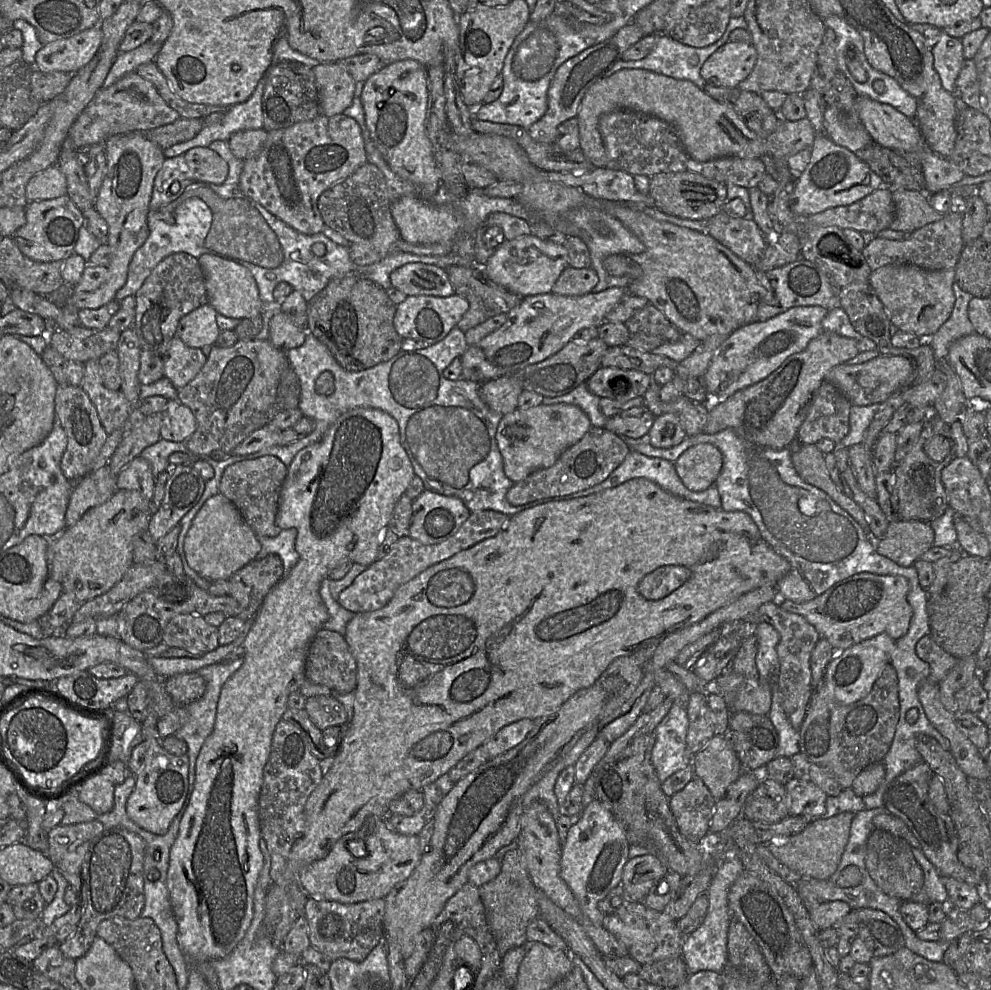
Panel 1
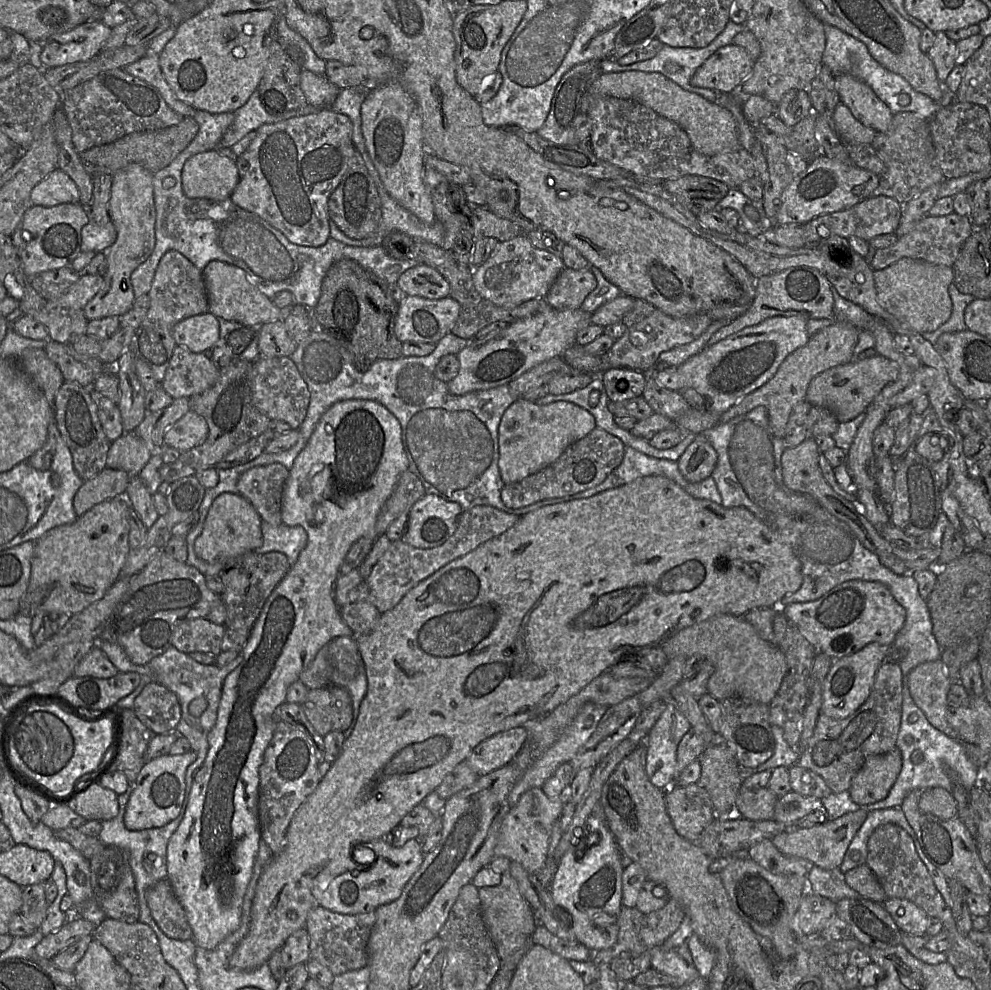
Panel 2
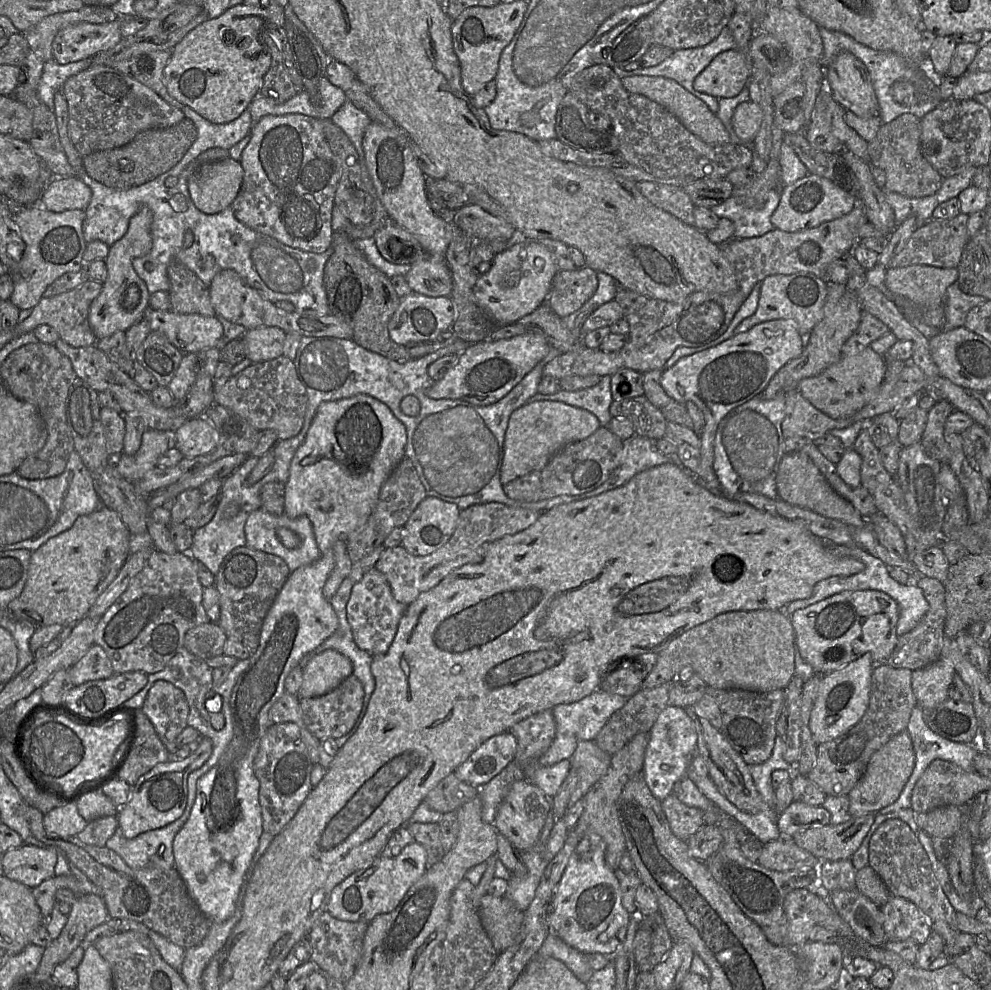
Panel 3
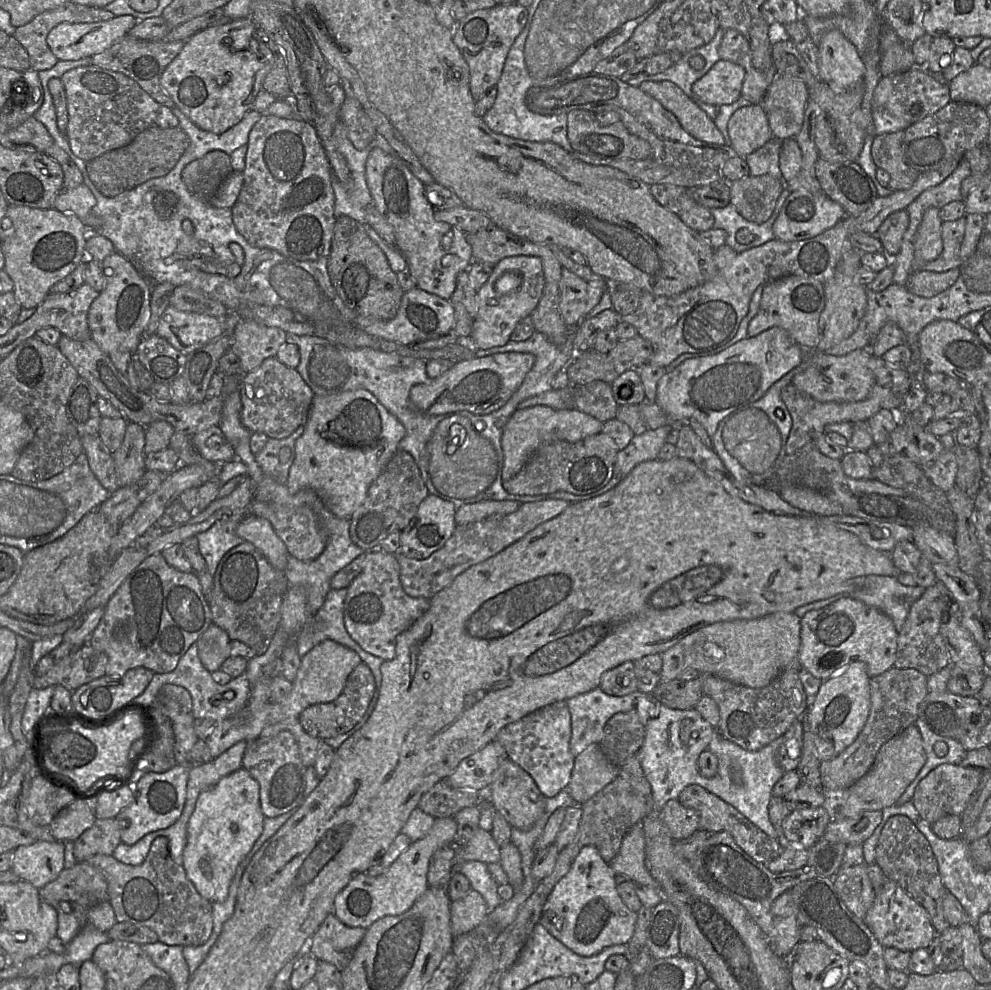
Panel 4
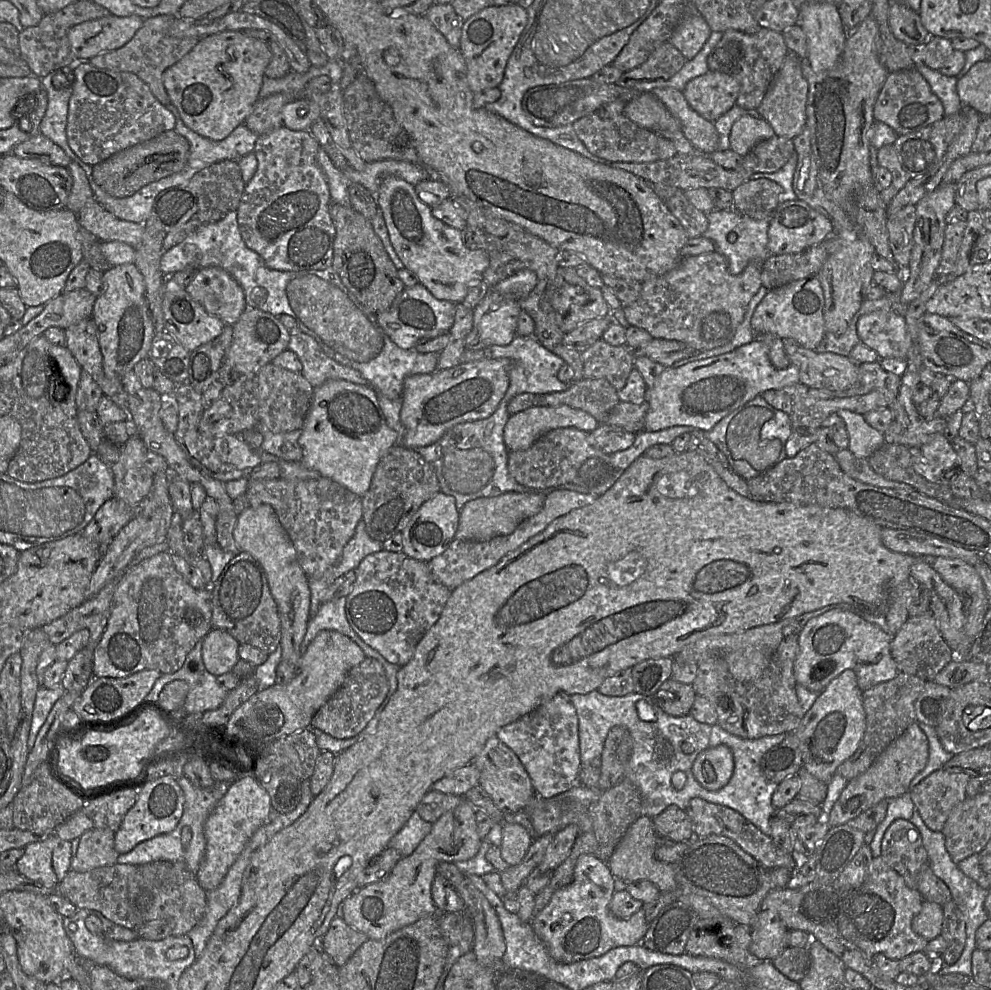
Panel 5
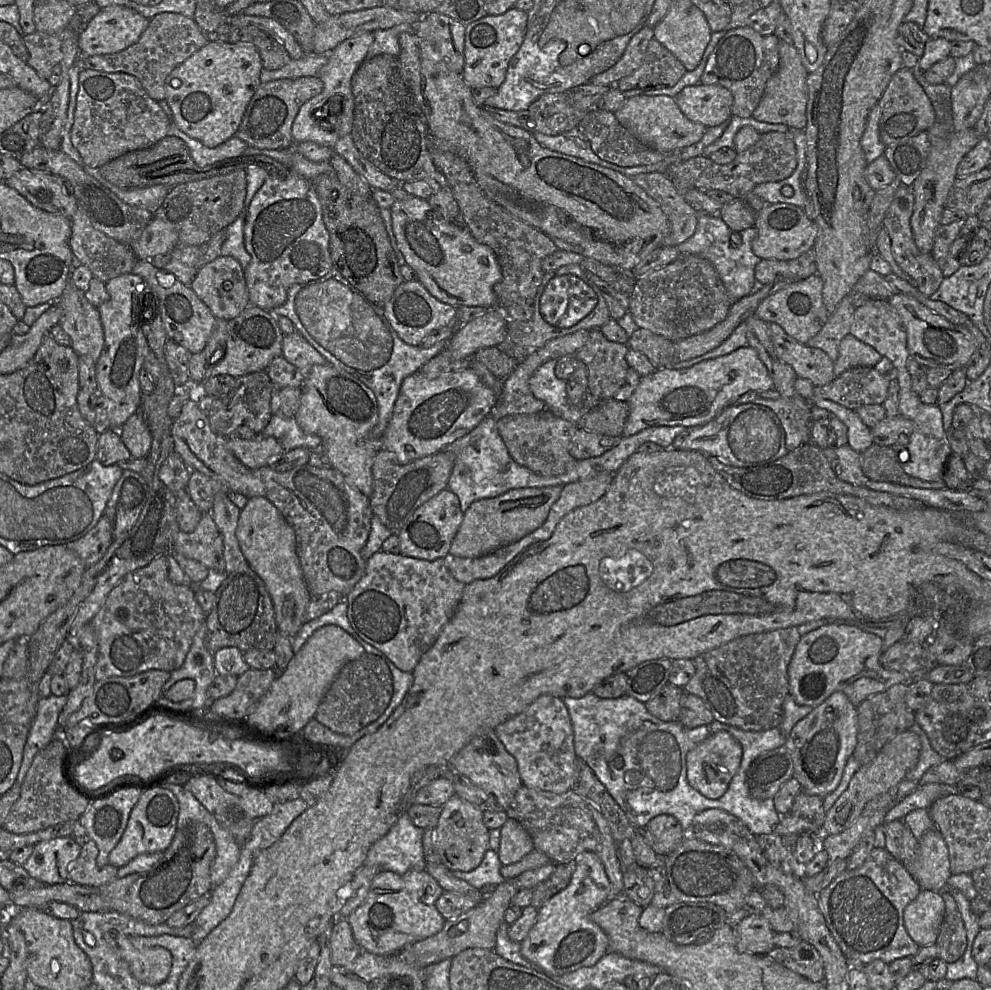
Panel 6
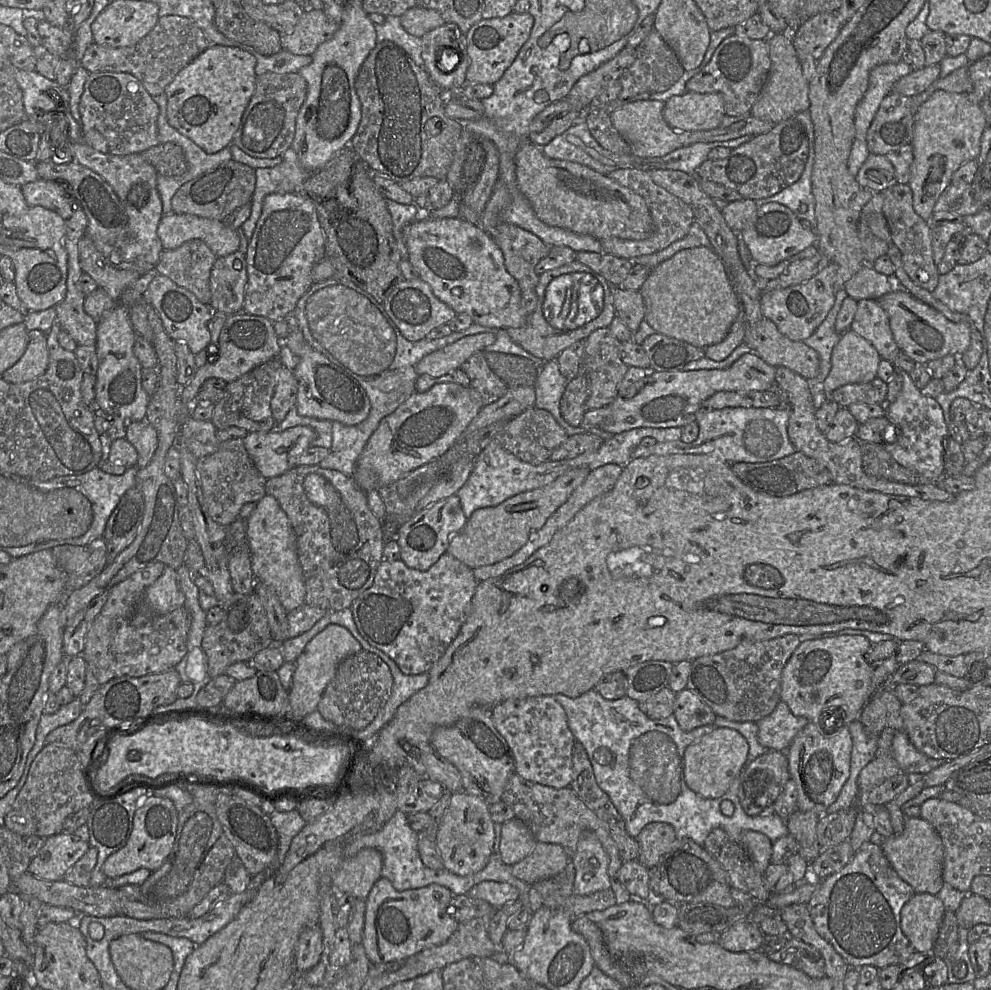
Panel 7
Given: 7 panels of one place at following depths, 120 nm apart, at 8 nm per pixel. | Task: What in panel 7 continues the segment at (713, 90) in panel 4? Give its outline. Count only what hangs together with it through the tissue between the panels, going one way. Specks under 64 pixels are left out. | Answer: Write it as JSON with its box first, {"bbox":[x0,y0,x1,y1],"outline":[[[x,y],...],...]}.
{"bbox":[663,92,725,131],"outline":[[[685,92],[665,102],[663,118],[678,131],[719,128],[725,116],[722,97],[717,93]]]}

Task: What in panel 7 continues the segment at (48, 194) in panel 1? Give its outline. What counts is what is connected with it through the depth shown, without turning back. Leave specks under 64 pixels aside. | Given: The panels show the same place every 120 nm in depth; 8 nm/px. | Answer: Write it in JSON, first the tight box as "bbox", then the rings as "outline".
{"bbox":[157,214,240,257],"outline":[[[192,214],[163,215],[157,235],[164,250],[172,250],[191,239],[200,239],[217,257],[238,251],[240,236],[223,221],[203,218]]]}

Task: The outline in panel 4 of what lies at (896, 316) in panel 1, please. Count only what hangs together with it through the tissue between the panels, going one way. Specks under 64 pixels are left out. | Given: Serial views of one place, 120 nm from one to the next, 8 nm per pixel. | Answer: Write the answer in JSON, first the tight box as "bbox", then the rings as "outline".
{"bbox":[906,268,959,298],"outline":[[[959,268],[946,272],[914,271],[906,283],[906,288],[913,294],[930,298],[951,287],[959,276]]]}

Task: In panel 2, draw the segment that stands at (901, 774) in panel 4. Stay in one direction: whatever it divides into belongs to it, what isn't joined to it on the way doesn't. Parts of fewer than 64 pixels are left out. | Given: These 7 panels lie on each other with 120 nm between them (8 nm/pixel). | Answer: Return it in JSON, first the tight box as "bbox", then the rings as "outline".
{"bbox":[849,748,903,806],"outline":[[[899,748],[870,756],[851,782],[849,792],[859,806],[885,799],[896,782],[903,765]]]}

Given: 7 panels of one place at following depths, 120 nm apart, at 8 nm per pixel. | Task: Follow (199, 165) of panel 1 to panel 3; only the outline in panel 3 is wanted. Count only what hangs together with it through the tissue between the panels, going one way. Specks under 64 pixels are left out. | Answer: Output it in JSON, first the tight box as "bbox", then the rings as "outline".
{"bbox":[188,157,243,213],"outline":[[[230,157],[204,164],[188,179],[190,197],[203,213],[219,213],[232,205],[243,177],[241,163]]]}

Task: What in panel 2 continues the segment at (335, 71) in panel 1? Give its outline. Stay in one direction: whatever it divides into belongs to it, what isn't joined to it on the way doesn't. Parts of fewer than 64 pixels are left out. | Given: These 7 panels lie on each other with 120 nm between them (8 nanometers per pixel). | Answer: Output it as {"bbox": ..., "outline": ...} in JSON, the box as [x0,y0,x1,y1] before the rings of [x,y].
{"bbox":[300,69,341,109],"outline":[[[304,69],[300,75],[300,85],[308,104],[318,109],[331,108],[341,90],[325,74]]]}

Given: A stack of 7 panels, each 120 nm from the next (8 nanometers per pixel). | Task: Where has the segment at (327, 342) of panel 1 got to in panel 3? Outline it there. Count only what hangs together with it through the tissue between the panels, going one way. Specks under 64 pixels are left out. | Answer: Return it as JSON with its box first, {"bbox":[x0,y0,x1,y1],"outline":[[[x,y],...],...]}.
{"bbox":[323,232,413,362],"outline":[[[335,232],[331,245],[333,253],[325,264],[323,277],[331,314],[343,318],[352,325],[352,340],[364,349],[397,362],[413,360],[406,347],[396,344],[389,336],[388,324],[400,304],[400,298],[391,284],[391,279],[367,261],[346,233]]]}

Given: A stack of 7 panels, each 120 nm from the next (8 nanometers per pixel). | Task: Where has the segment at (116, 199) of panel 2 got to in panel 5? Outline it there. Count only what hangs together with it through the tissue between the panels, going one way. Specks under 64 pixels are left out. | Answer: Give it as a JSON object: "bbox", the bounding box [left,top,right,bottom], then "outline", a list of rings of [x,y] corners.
{"bbox":[92,263,155,378],"outline":[[[134,263],[112,266],[102,274],[103,292],[97,297],[92,318],[98,328],[100,350],[103,356],[103,369],[108,378],[120,378],[133,370],[136,363],[147,358],[155,335],[154,324],[145,296],[144,277]]]}

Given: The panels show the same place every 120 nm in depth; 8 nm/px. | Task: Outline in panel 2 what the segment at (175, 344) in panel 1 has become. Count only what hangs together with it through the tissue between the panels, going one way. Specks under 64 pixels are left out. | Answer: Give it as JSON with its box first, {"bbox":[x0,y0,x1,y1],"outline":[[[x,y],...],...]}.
{"bbox":[161,345,220,399],"outline":[[[177,345],[161,387],[173,399],[190,398],[211,388],[219,375],[220,369],[206,353],[194,353]]]}

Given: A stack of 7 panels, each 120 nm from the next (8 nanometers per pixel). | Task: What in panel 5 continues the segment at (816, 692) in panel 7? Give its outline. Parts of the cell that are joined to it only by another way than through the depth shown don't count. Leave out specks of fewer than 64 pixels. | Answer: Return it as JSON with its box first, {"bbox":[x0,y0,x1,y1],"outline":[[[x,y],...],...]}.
{"bbox":[794,607,899,693],"outline":[[[837,607],[811,618],[799,634],[799,652],[794,662],[794,675],[798,684],[821,693],[844,670],[852,669],[862,692],[892,680],[899,673],[891,656],[893,635],[868,621],[851,608]]]}

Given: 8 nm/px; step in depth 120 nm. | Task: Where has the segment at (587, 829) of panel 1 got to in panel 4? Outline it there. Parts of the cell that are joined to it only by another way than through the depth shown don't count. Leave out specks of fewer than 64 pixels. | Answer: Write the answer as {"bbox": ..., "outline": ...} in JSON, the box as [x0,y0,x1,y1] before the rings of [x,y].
{"bbox":[539,845,637,956],"outline":[[[588,845],[584,846],[577,857],[575,858],[570,870],[568,873],[560,879],[552,889],[550,895],[548,896],[542,910],[542,914],[539,918],[539,923],[558,941],[560,941],[562,944],[564,944],[568,949],[570,949],[572,952],[580,955],[580,956],[591,956],[598,952],[600,952],[602,949],[616,944],[626,944],[629,942],[631,937],[633,936],[634,930],[635,930],[635,923],[637,920],[637,912],[631,911],[626,907],[626,905],[622,902],[618,892],[617,892],[617,885],[615,883],[615,872],[610,867],[609,864],[607,864],[602,857],[599,854],[599,851],[596,847]]]}

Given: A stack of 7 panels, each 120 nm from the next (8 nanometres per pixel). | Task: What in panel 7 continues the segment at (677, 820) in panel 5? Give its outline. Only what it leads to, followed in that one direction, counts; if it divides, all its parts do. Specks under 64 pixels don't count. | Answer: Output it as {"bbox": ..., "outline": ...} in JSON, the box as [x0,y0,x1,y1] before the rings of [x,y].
{"bbox":[636,822,678,870],"outline":[[[652,822],[642,829],[636,839],[639,844],[637,860],[651,870],[670,851],[678,837],[671,825]]]}

